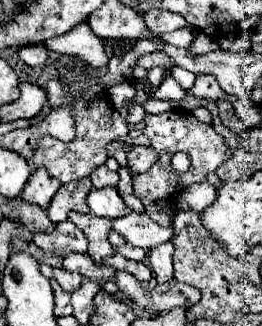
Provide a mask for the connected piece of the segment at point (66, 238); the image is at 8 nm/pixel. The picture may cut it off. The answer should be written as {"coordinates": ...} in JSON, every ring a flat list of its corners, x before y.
{"coordinates":[[65,220,63,224,57,224,51,234,45,234,45,232,33,234,33,242,39,248,53,252,61,258,67,256,69,252,87,252,87,238,69,220]]}

